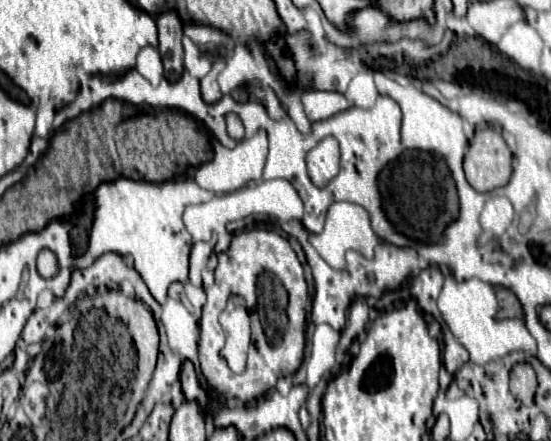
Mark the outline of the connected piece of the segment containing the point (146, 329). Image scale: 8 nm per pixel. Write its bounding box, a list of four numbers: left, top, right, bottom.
[101,291,159,413]

